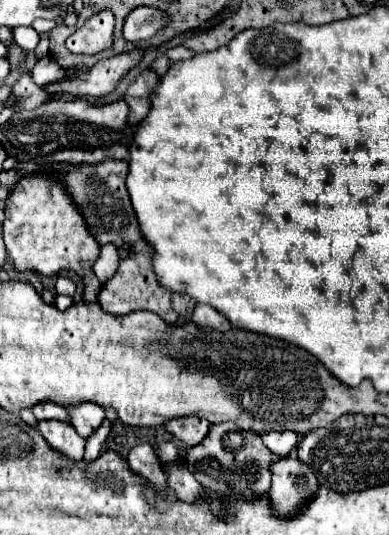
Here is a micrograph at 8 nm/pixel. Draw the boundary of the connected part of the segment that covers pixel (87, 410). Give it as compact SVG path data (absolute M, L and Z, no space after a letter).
M81 402L79 406L65 406L65 410L69 412L73 428L83 438L89 438L105 418L105 410L101 406L95 406L93 402Z

